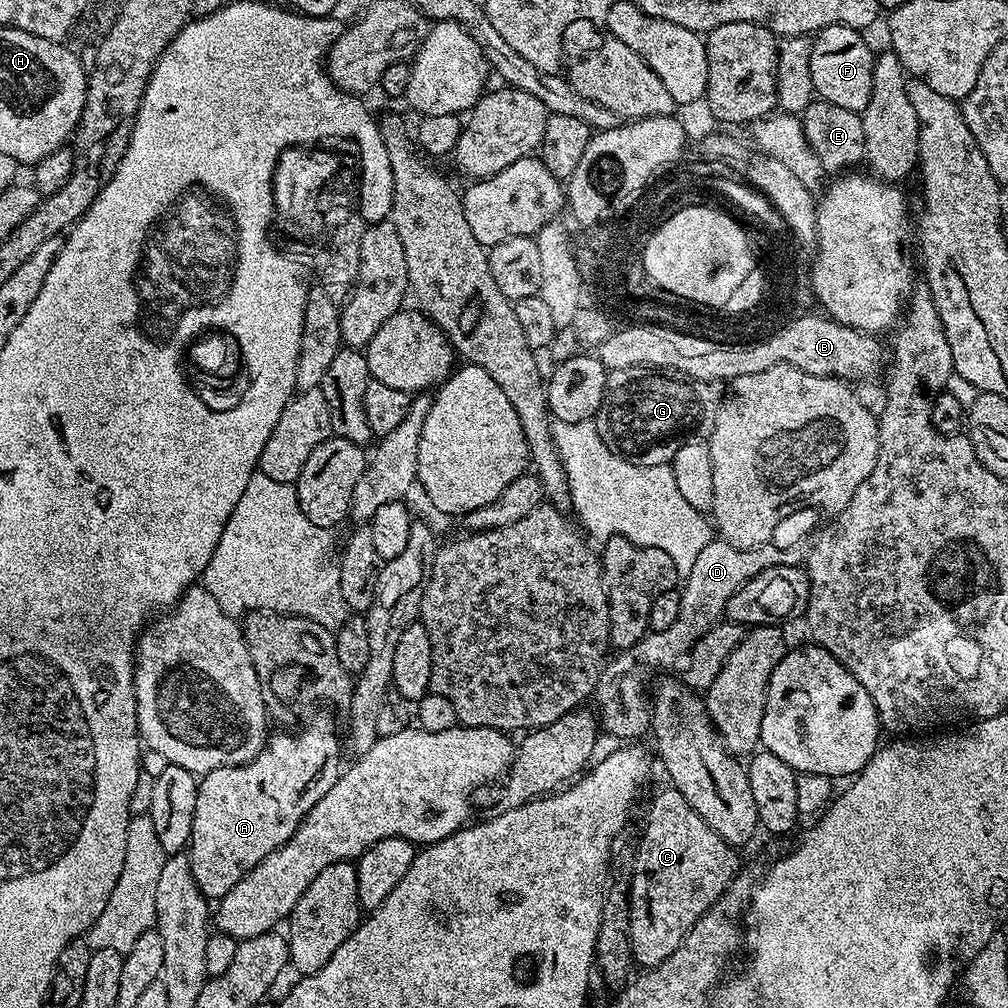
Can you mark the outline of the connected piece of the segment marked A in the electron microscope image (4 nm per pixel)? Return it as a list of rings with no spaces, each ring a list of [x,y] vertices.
[[[312,724],[293,736],[288,730],[280,730],[277,736],[268,736],[264,748],[250,762],[222,766],[199,777],[196,785],[198,798],[194,802],[194,826],[186,855],[194,882],[198,882],[198,890],[205,898],[212,902],[219,901],[230,890],[230,886],[234,886],[234,882],[252,872],[254,866],[266,858],[266,854],[278,850],[296,833],[314,802],[323,798],[326,790],[338,782],[342,771],[340,744],[342,748],[341,737],[339,740],[332,736],[332,728],[328,724]]]

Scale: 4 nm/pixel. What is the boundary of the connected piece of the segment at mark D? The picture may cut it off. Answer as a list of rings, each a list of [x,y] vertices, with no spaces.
[[[719,538],[709,540],[707,546],[702,549],[702,554],[698,554],[698,559],[694,562],[690,574],[683,577],[682,587],[679,589],[678,622],[674,622],[674,626],[670,626],[670,630],[662,630],[661,632],[649,631],[648,635],[639,644],[635,645],[634,652],[637,652],[637,661],[631,656],[633,654],[631,651],[624,650],[617,655],[620,656],[617,660],[609,659],[605,663],[604,671],[600,674],[600,681],[596,683],[596,691],[594,693],[594,701],[596,700],[597,706],[600,707],[598,720],[602,725],[603,731],[605,728],[610,735],[617,736],[620,739],[617,741],[620,742],[636,742],[639,741],[636,740],[639,736],[647,737],[652,726],[652,709],[649,697],[646,695],[646,688],[644,692],[644,676],[640,673],[640,664],[645,664],[648,668],[672,668],[677,663],[677,667],[687,657],[688,651],[724,616],[724,608],[730,602],[730,598],[734,598],[736,591],[751,576],[762,574],[762,570],[766,570],[770,566],[778,566],[779,564],[803,565],[807,557],[808,548],[803,543],[784,549],[779,549],[778,546],[771,542],[764,544],[760,548],[736,548]]]

